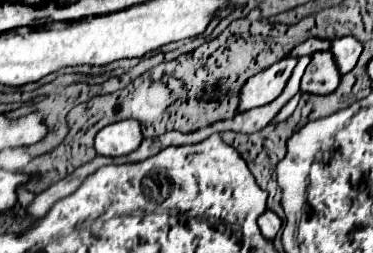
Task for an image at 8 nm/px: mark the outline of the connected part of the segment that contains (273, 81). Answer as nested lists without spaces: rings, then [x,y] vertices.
[[[285,57],[275,65],[249,77],[239,95],[239,111],[249,111],[253,107],[261,107],[273,101],[285,87],[285,81],[289,79],[295,65],[297,65],[297,59]]]

